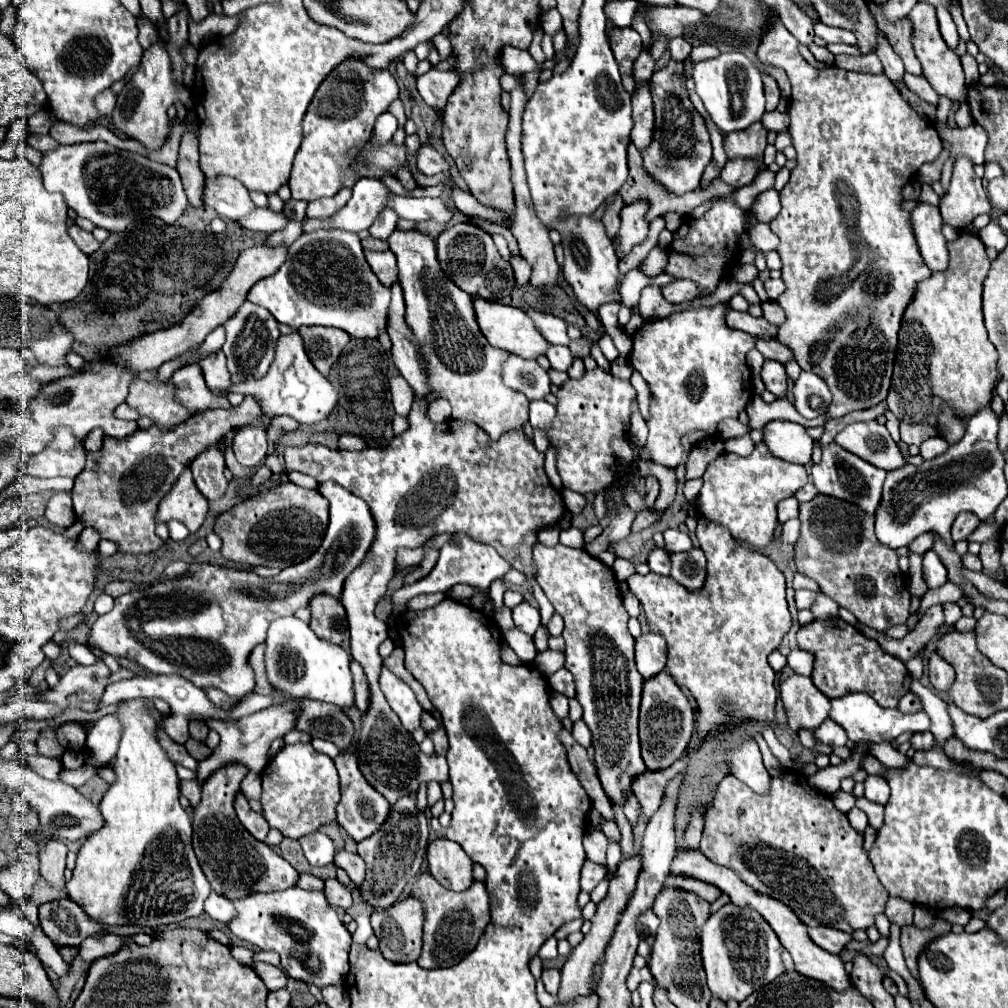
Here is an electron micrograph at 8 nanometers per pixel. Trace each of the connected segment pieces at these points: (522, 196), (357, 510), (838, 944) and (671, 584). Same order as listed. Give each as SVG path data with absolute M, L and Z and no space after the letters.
M516 74L518 78L518 86L510 92L510 120L508 120L508 132L506 132L506 148L508 148L508 158L510 158L510 168L512 168L512 186L514 186L514 214L512 214L512 226L510 232L514 234L514 238L518 240L520 246L520 254L526 258L526 262L532 266L532 278L530 282L534 286L548 286L548 284L556 284L558 282L558 264L554 258L554 244L548 236L548 228L544 228L544 224L540 224L540 218L536 216L530 192L528 192L528 182L526 182L526 172L524 172L524 158L520 152L520 140L522 140L522 112L524 106L528 102L528 96L524 92L524 76Z
M334 482L320 484L318 492L330 502L330 524L322 546L308 560L290 566L272 578L262 578L248 568L238 570L228 566L192 562L188 572L182 576L152 582L142 590L132 590L124 596L118 596L114 608L108 614L98 616L94 626L86 632L86 644L98 648L104 654L126 656L152 674L184 676L202 690L220 688L230 698L242 698L250 694L256 686L254 668L250 666L250 654L258 644L264 642L270 622L280 616L294 614L298 608L306 606L314 594L326 592L332 596L340 596L346 576L364 560L372 546L374 520L368 504Z
M826 926L808 928L808 936L812 938L814 944L818 944L820 948L824 948L826 952L832 952L832 954L838 954L852 940L850 934L844 934L840 930L826 928Z
M698 518L696 528L698 542L708 560L708 578L700 592L688 592L678 582L666 576L650 572L648 576L634 574L628 578L630 592L644 606L648 624L654 632L660 632L668 642L668 672L680 686L686 686L698 702L698 730L704 738L714 728L724 724L736 724L748 718L768 722L774 718L774 704L778 690L774 686L776 672L768 664L768 654L780 646L782 636L790 630L792 618L786 606L784 592L784 574L774 566L774 562L750 548L740 546L726 528L712 524L704 518Z

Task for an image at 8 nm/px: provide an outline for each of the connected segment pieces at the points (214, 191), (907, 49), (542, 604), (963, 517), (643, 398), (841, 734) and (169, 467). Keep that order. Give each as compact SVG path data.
M218 176L216 180L206 178L204 204L214 208L218 216L232 222L240 222L240 218L256 210L256 204L250 200L250 192L244 188L244 184L226 176Z
M868 4L868 6L870 6L870 12L876 16L878 26L882 28L882 32L888 36L894 52L902 58L902 62L904 62L904 66L906 66L906 72L918 76L918 74L920 74L920 62L916 60L914 50L912 50L912 42L910 42L910 38L912 38L912 26L910 26L908 18L898 20L898 22L892 24L892 22L886 22L886 20L880 16L880 10L876 8L876 4Z
M526 576L526 580L528 580L528 584L532 586L532 594L534 594L536 602L538 602L538 610L540 610L540 616L542 616L542 626L546 628L546 634L548 634L548 622L550 622L550 618L554 616L554 608L552 608L552 604L546 600L546 596L544 596L542 588L538 586L536 578L534 578L534 576Z
M962 512L956 516L954 524L952 524L952 540L958 542L958 540L966 540L974 528L980 524L978 516L972 516L972 512Z
M633 370L632 373L632 386L636 388L637 391L637 402L639 406L640 412L642 412L642 416L644 418L648 418L650 416L650 400L652 399L652 393L650 392L650 388L648 384L640 376L640 372L637 370Z
M830 718L824 720L820 728L814 730L814 736L828 746L846 746L848 744L848 736L846 736L844 728L840 728L840 724L836 724Z
M252 396L234 410L214 408L190 416L174 430L162 432L156 426L136 430L124 440L104 438L98 452L86 452L86 466L76 476L74 484L74 514L86 528L94 528L102 540L118 546L120 554L148 554L164 542L156 534L156 510L160 500L172 488L182 468L190 464L202 450L216 444L230 428L240 428L252 418L262 416L262 410Z

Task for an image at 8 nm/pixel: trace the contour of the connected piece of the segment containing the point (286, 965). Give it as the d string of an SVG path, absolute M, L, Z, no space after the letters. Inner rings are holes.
M286 888L274 892L250 894L232 902L236 916L228 928L240 940L246 940L262 950L274 950L282 958L282 968L290 978L312 982L318 988L326 984L342 984L348 974L348 952L352 936L340 922L334 908L322 892L302 888Z

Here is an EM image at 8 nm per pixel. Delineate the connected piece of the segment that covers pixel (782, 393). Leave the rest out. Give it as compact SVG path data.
M766 360L762 366L762 382L768 392L772 392L776 398L786 398L788 384L786 384L786 372L784 366L776 360Z

